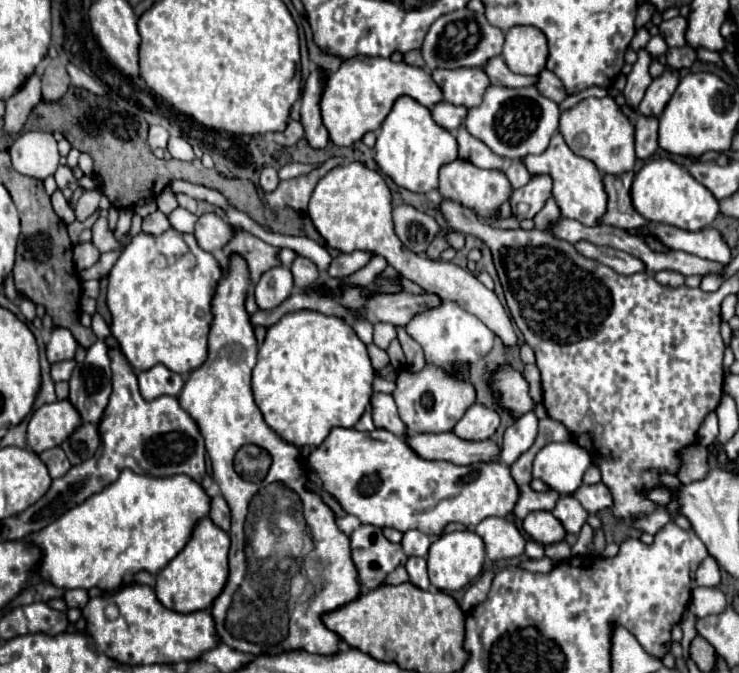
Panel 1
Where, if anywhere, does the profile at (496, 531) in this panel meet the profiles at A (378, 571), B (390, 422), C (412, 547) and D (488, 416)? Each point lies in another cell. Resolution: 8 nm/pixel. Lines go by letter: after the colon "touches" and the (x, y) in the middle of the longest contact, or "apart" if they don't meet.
A: apart
B: apart
C: apart
D: apart

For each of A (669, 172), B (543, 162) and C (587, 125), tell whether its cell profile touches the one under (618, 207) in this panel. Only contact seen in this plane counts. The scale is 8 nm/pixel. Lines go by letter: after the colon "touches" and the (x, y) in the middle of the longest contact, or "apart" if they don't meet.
A: touches (632, 203)
B: touches (606, 196)
C: touches (619, 174)

